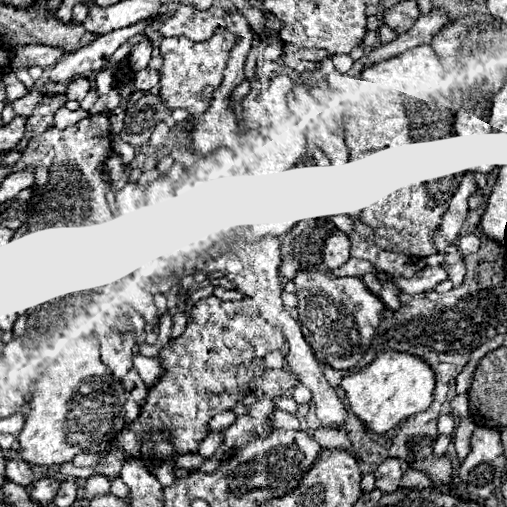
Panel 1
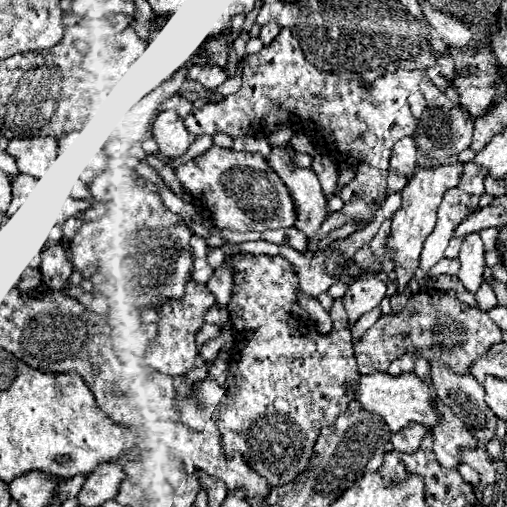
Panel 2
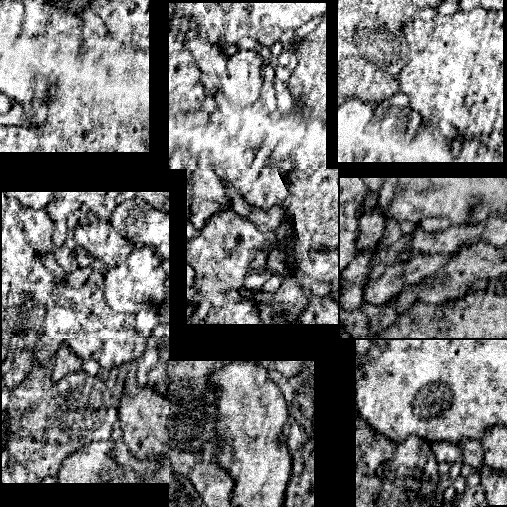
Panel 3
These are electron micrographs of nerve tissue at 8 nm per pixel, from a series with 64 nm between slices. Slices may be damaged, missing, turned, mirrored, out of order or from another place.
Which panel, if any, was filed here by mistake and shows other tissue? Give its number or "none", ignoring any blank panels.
1

